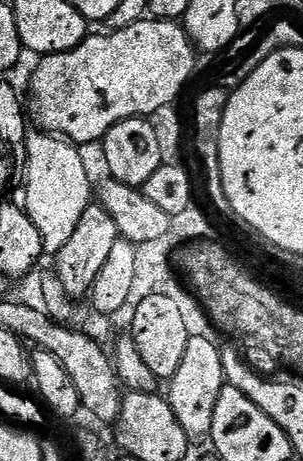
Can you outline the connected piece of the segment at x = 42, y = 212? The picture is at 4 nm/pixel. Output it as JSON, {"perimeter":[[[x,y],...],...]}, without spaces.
{"perimeter":[[[34,131],[26,138],[26,201],[24,208],[30,222],[40,231],[42,247],[47,254],[57,254],[58,250],[72,239],[80,215],[92,203],[90,177],[82,166],[82,157],[71,142],[41,131]]]}

